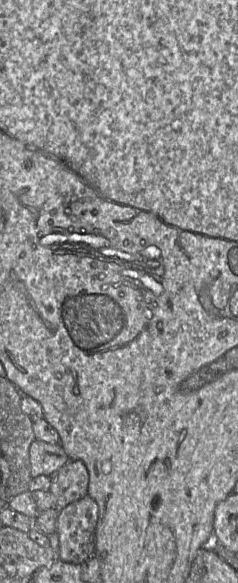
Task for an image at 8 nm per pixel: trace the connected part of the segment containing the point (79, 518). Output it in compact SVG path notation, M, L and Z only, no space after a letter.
M88 494L61 509L57 517L59 559L82 564L95 554L99 509Z

